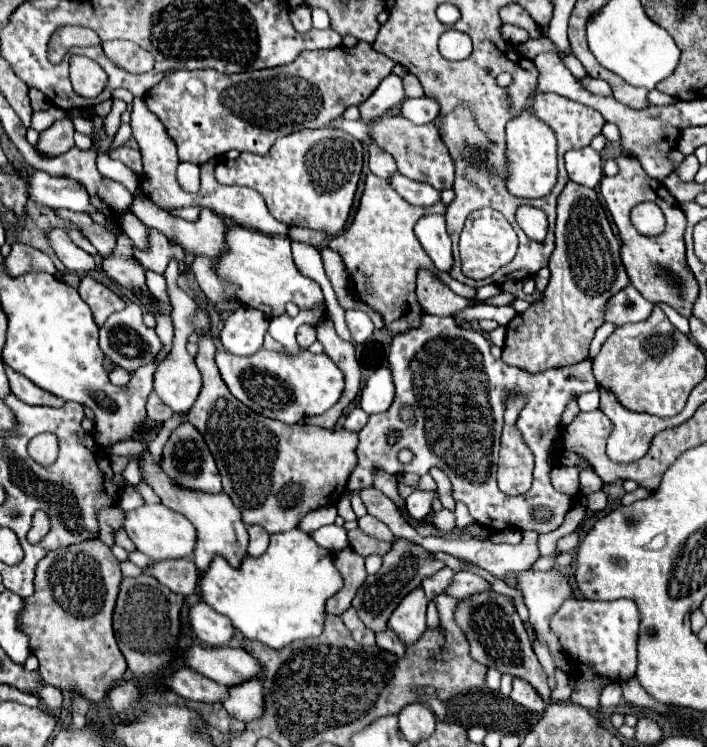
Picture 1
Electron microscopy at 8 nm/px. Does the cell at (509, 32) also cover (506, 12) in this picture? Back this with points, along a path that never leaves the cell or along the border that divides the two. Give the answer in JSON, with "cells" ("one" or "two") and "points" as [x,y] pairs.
{"cells":"two","points":[[502,24],[510,24],[518,26],[519,28],[524,28],[531,35],[532,39]]}

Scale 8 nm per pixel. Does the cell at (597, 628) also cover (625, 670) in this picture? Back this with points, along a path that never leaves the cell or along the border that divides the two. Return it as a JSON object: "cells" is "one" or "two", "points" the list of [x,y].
{"cells":"one","points":[[615,649],[628,667]]}

